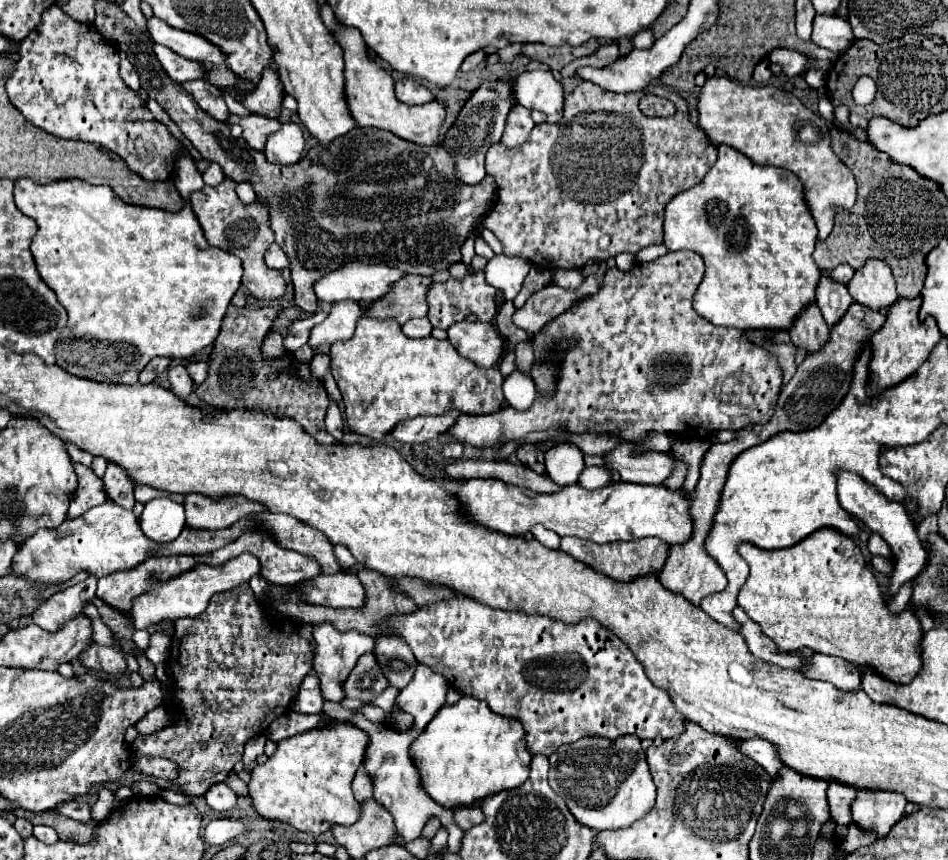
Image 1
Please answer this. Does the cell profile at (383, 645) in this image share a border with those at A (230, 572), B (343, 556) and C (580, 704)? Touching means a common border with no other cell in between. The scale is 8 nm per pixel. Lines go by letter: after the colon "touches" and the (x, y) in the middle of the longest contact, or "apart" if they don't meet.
A: apart
B: apart
C: touches (407, 645)

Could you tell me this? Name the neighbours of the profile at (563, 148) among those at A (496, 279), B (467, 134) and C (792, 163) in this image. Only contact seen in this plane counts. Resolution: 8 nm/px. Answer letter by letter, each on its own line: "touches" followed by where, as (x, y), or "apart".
A: touches (517, 256)
B: touches (485, 157)
C: touches (706, 135)

